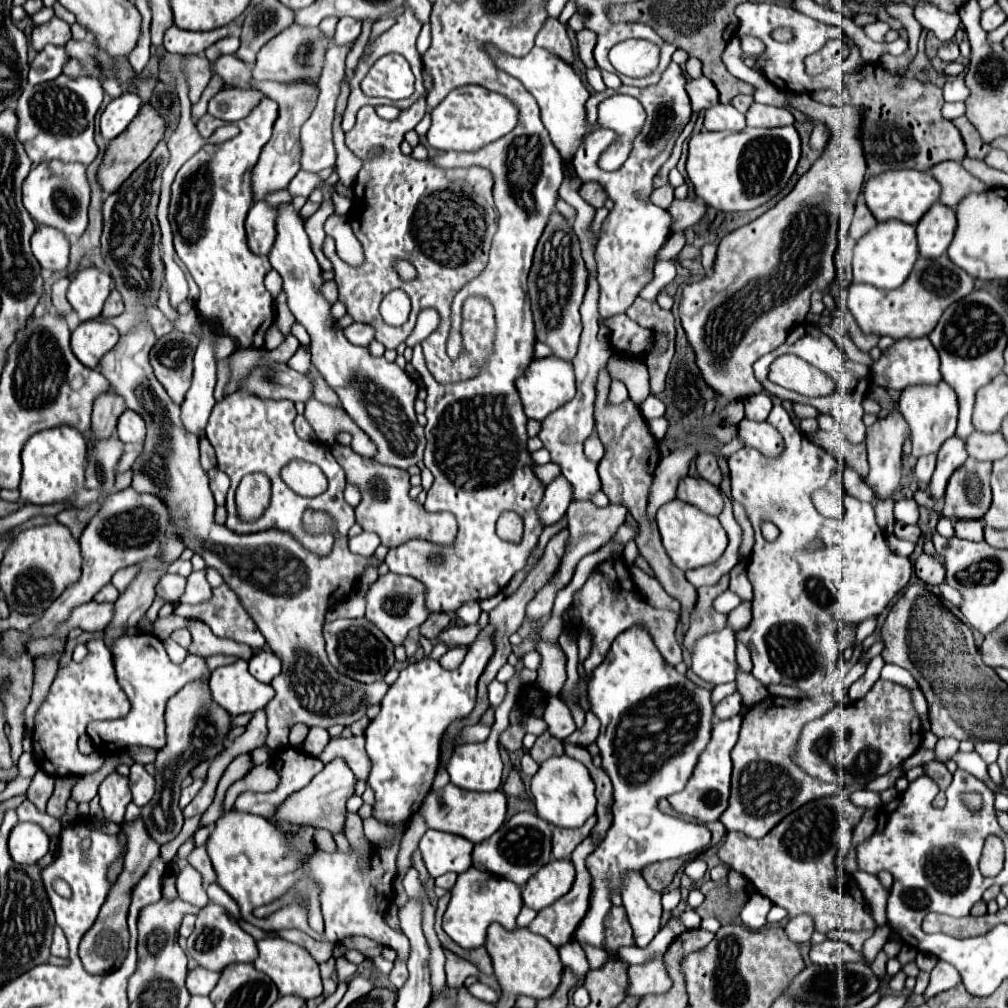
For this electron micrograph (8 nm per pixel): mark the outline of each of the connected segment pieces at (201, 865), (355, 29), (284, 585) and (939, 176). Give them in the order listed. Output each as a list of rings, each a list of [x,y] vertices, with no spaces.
[[[196,846],[188,854],[188,862],[202,874],[204,884],[210,884],[210,882],[216,880],[216,874],[212,870],[212,864],[210,864],[210,858],[208,858],[208,852],[206,852],[206,846]]]
[[[340,18],[334,44],[346,44],[350,40],[356,40],[358,34],[360,34],[360,22],[356,18]]]
[[[140,324],[134,332],[120,336],[118,344],[100,360],[102,364],[102,374],[112,382],[114,390],[124,398],[126,408],[136,410],[144,422],[146,422],[146,440],[142,446],[140,456],[132,464],[132,488],[140,494],[148,490],[168,490],[164,504],[170,510],[170,518],[176,534],[180,540],[190,548],[194,554],[200,554],[208,566],[220,568],[220,574],[224,582],[236,590],[238,598],[242,600],[244,608],[248,610],[250,618],[256,622],[258,630],[264,634],[266,644],[270,650],[282,660],[282,672],[272,680],[274,688],[274,698],[266,704],[266,714],[268,714],[268,736],[264,740],[266,748],[276,752],[280,748],[288,748],[288,730],[296,722],[304,722],[310,728],[320,726],[320,728],[330,728],[334,724],[350,726],[356,720],[360,720],[366,714],[368,704],[378,704],[382,696],[388,690],[386,682],[374,682],[374,684],[362,684],[356,682],[344,674],[340,674],[328,660],[328,654],[324,650],[324,638],[322,638],[322,624],[324,616],[330,606],[336,602],[342,602],[348,598],[352,584],[358,576],[362,576],[364,568],[372,562],[370,558],[362,558],[358,554],[352,554],[348,550],[348,536],[336,534],[332,552],[328,556],[318,556],[312,554],[308,548],[304,548],[296,538],[292,538],[288,532],[282,530],[262,530],[254,534],[234,534],[232,530],[226,530],[224,524],[214,522],[214,510],[216,502],[214,496],[208,488],[208,476],[202,470],[198,462],[198,436],[190,434],[184,430],[184,424],[180,422],[180,406],[172,402],[162,388],[162,384],[156,380],[152,366],[148,364],[148,352],[154,344],[154,334],[146,324]]]
[[[940,162],[930,172],[942,186],[940,202],[950,208],[956,208],[964,196],[986,190],[986,184],[974,178],[960,162]]]

